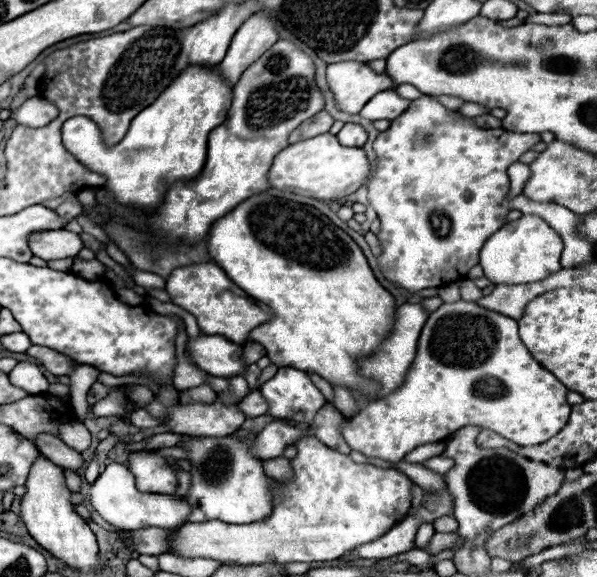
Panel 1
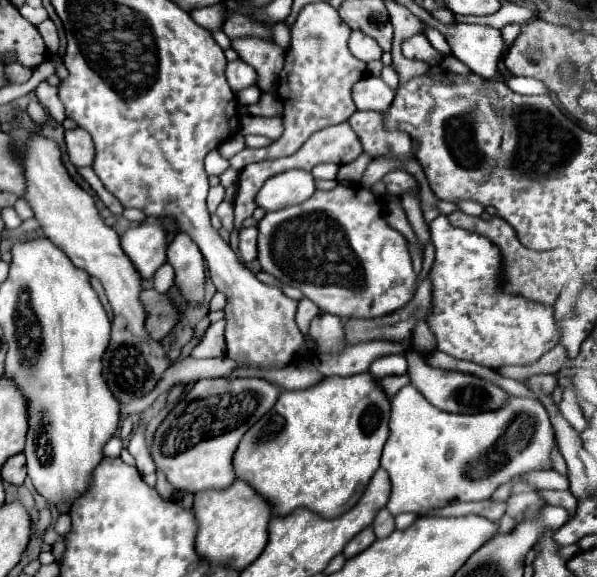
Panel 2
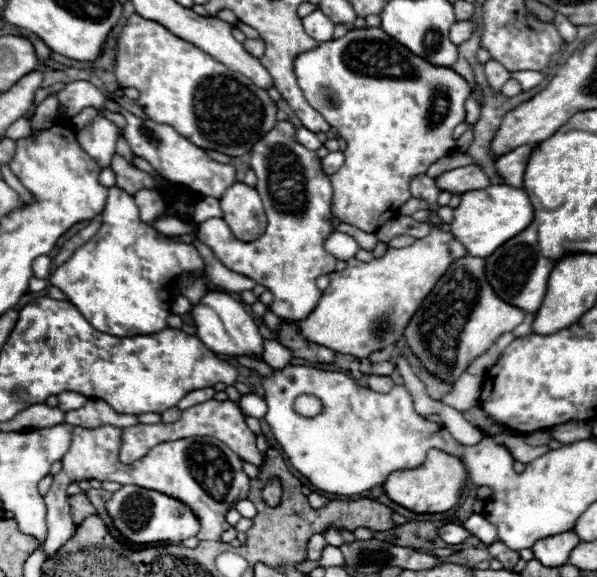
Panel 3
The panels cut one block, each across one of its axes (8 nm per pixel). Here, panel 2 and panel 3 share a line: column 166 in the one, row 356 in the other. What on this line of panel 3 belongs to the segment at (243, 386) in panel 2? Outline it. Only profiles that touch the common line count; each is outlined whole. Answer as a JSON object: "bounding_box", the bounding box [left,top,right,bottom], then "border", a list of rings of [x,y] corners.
{"bounding_box":[402,256,522,384],"border":[[[466,256],[454,260],[448,272],[436,282],[420,310],[416,310],[404,328],[402,338],[430,374],[454,384],[472,360],[484,354],[504,332],[514,330],[522,320],[522,310],[500,302],[500,298],[492,294],[484,274],[484,258]]]}

